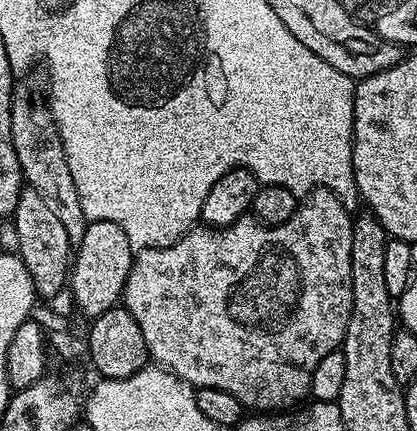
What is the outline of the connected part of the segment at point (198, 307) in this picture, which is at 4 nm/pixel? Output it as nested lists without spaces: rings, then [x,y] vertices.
[[[315,188],[299,203],[292,218],[282,224],[264,224],[257,218],[243,218],[227,228],[195,226],[171,248],[141,249],[135,255],[128,282],[122,291],[121,303],[130,311],[132,318],[136,318],[140,330],[144,330],[144,342],[148,342],[150,360],[155,365],[170,369],[181,380],[193,384],[195,389],[228,390],[228,394],[239,400],[243,409],[253,410],[258,414],[277,414],[301,405],[310,396],[312,370],[316,370],[316,362],[341,349],[348,330],[348,318],[352,314],[353,233],[354,220],[347,208],[338,201],[338,196],[327,188]]]

